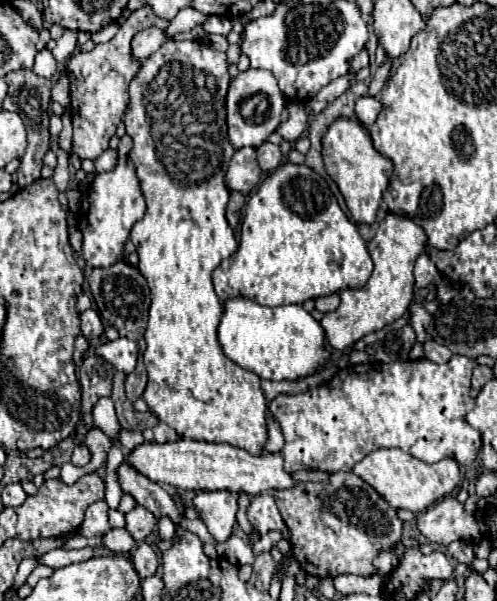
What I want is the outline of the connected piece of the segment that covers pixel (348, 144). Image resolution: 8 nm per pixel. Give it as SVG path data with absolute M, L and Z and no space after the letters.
M344 116L336 118L322 138L322 158L326 172L338 184L352 218L358 224L372 224L376 220L382 194L388 188L392 176L392 162L374 150L372 138L364 124Z

